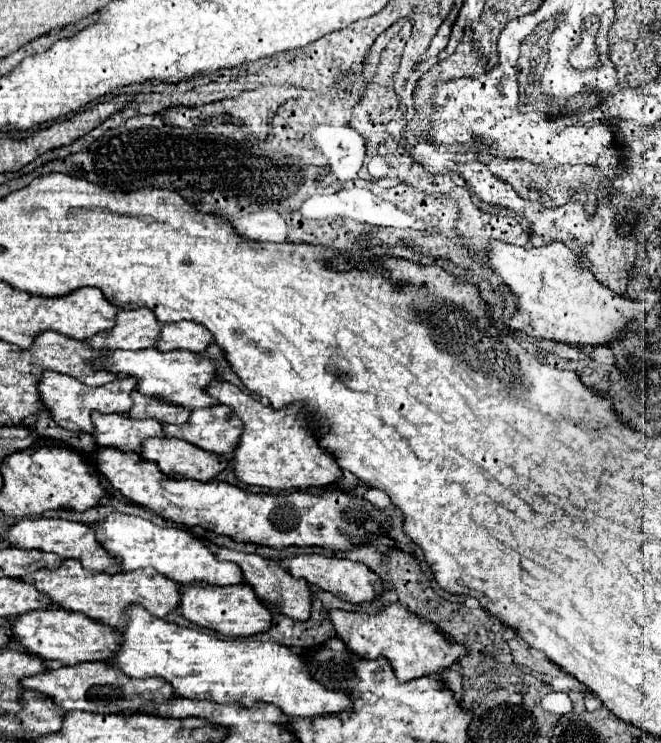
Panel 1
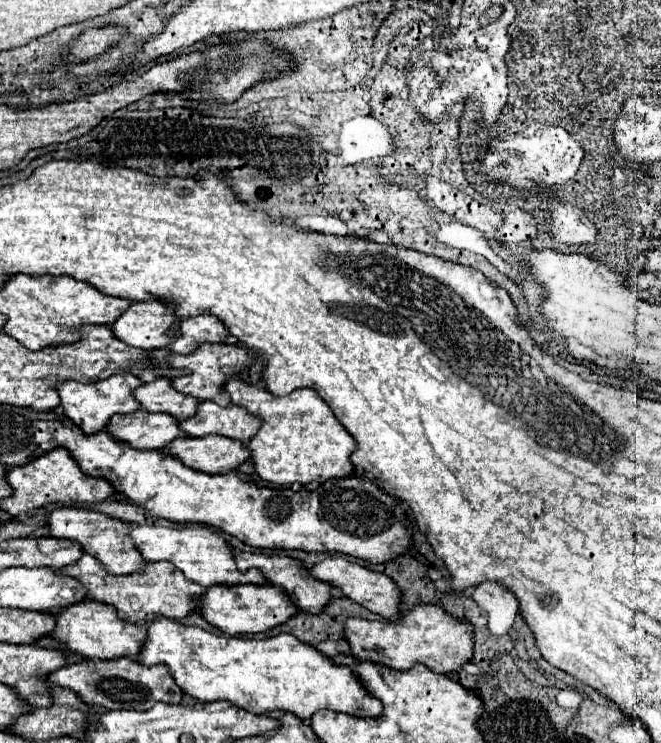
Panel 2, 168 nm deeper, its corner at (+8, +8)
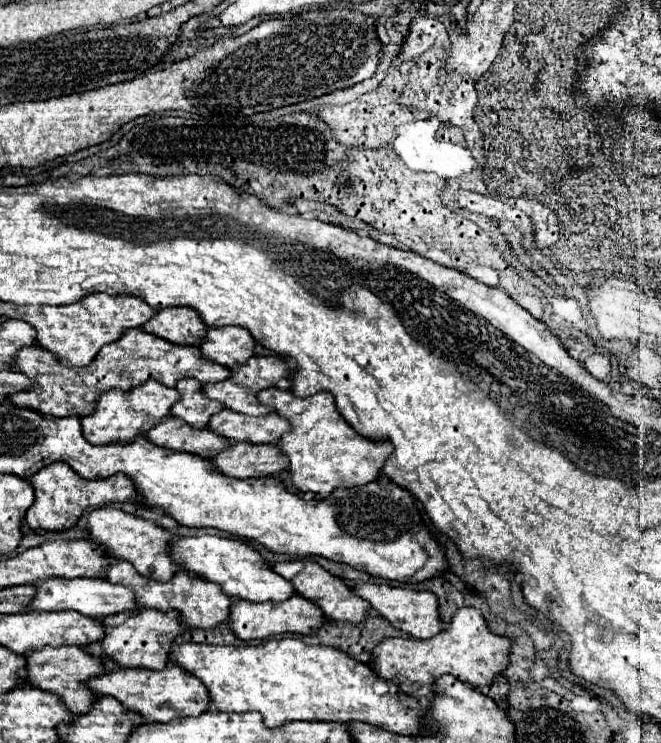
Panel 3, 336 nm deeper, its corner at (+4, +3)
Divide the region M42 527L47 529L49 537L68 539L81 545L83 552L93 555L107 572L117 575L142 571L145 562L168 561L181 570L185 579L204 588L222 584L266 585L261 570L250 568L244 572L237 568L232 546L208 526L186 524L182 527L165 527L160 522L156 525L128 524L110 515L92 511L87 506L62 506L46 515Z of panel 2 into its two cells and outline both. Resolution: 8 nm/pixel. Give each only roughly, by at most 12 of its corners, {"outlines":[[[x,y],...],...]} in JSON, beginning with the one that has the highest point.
{"outlines":[[[58,507],[42,527],[93,555],[107,572],[142,571],[128,522]],[[130,523],[145,562],[168,561],[188,581],[266,585],[237,568],[232,546],[208,526]]]}

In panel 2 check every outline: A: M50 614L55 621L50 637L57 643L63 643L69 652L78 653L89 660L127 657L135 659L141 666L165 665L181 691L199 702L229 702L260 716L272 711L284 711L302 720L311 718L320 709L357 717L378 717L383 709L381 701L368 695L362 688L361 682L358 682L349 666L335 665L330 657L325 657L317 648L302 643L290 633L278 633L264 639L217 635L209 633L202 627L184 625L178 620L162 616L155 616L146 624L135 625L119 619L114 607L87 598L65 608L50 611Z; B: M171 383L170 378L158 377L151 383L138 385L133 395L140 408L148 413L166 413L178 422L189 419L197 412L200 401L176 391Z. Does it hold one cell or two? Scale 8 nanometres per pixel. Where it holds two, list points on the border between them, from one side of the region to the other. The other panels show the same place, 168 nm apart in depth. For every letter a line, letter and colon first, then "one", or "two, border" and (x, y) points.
A: two, border (147, 623), (144, 641), (135, 658)
B: one

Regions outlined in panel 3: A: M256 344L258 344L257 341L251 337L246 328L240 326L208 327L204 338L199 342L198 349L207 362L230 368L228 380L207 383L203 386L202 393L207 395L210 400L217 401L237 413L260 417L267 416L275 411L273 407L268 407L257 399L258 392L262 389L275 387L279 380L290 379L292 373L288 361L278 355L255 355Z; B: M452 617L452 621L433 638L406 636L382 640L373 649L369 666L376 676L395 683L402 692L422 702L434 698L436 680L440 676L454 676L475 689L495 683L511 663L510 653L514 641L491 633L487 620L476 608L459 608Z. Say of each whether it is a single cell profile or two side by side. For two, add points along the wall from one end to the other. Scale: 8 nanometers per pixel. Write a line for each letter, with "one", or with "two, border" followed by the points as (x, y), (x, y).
A: two, border (256, 355), (252, 355), (242, 364), (234, 364), (229, 367)
B: one

